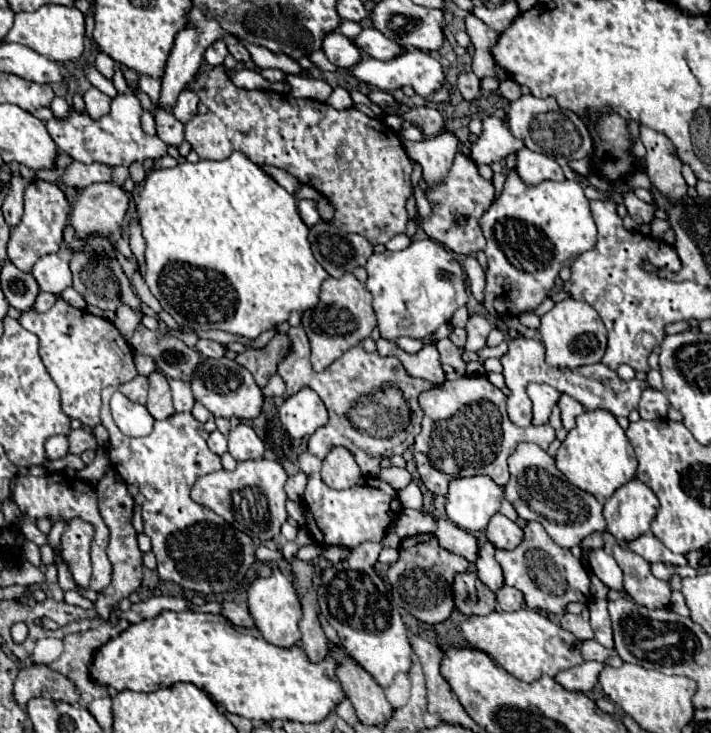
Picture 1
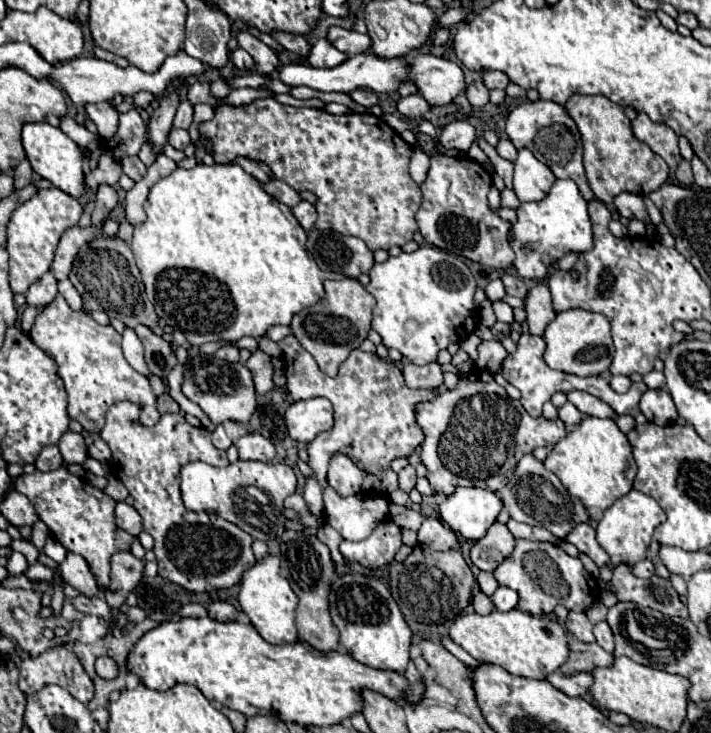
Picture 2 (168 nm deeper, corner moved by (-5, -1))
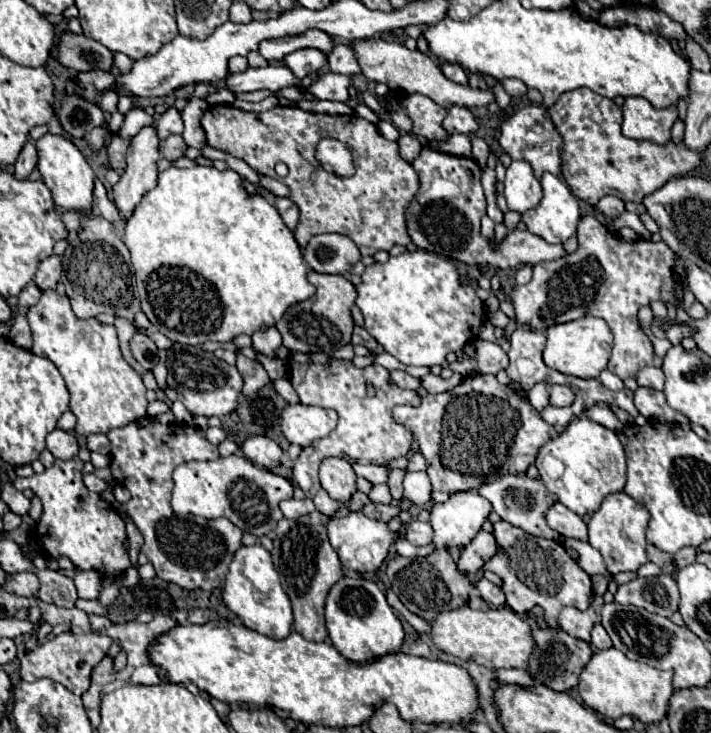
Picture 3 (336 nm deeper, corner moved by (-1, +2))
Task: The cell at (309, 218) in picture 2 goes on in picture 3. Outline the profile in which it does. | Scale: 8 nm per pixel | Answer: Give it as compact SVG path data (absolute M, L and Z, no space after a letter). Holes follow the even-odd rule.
M277 197L275 199L275 207L277 207L279 215L283 217L285 225L289 229L295 229L295 225L299 223L299 207L289 197Z

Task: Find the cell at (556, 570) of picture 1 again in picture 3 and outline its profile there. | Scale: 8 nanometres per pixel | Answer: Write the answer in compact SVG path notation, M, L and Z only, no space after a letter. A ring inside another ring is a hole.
M499 521L493 525L493 535L497 539L499 551L491 557L483 567L497 573L503 579L503 591L507 595L507 605L523 615L539 605L545 611L545 621L555 627L557 613L565 605L573 605L585 611L591 603L593 589L589 575L573 561L565 547L559 541L533 537L515 525L507 525L507 521Z

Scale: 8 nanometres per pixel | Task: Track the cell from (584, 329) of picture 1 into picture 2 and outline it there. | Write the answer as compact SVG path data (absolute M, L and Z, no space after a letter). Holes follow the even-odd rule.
M583 310L559 312L545 330L545 342L547 342L547 350L545 350L547 366L553 370L575 374L575 376L605 374L615 354L609 320L595 312L583 312Z

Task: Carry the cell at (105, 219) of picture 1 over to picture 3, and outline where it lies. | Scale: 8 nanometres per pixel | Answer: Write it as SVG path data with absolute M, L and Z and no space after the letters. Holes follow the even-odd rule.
M51 255L47 259L41 261L39 265L39 271L35 275L35 283L41 287L41 289L49 289L49 287L55 287L59 277L61 277L61 255Z

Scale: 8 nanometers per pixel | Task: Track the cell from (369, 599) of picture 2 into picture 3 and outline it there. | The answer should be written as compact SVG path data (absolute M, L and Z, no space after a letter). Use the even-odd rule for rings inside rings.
M343 577L339 579L325 603L327 631L335 649L349 661L371 661L387 653L397 653L403 643L403 625L389 607L381 587L365 577Z

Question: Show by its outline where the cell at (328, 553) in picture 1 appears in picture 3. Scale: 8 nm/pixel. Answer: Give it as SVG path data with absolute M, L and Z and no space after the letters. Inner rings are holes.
M355 511L355 513L341 517L341 519L331 519L327 531L329 531L329 543L337 551L341 563L347 569L353 569L359 573L377 571L381 567L381 563L387 559L389 547L393 545L395 537L397 537L397 533L393 533L387 523L369 519L361 511Z

